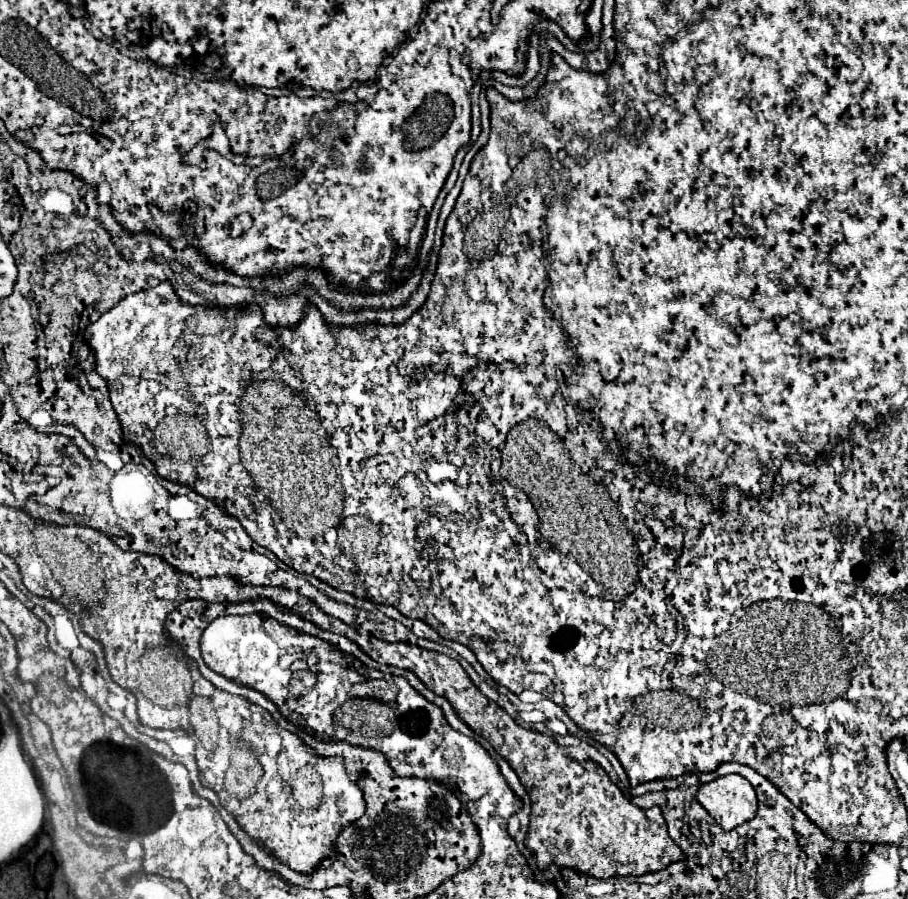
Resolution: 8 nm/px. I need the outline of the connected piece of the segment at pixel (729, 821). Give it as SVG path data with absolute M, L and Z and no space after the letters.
M741 775L717 777L699 787L696 800L725 830L751 821L757 815L757 795Z

